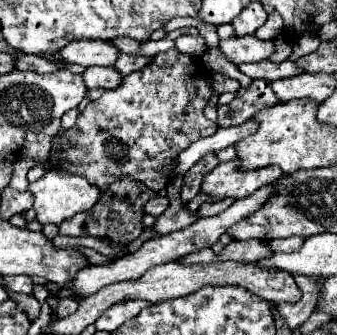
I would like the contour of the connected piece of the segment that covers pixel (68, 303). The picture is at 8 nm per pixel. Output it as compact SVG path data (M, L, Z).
M61 298L55 309L58 318L64 318L74 313L78 308L78 301L72 298Z

